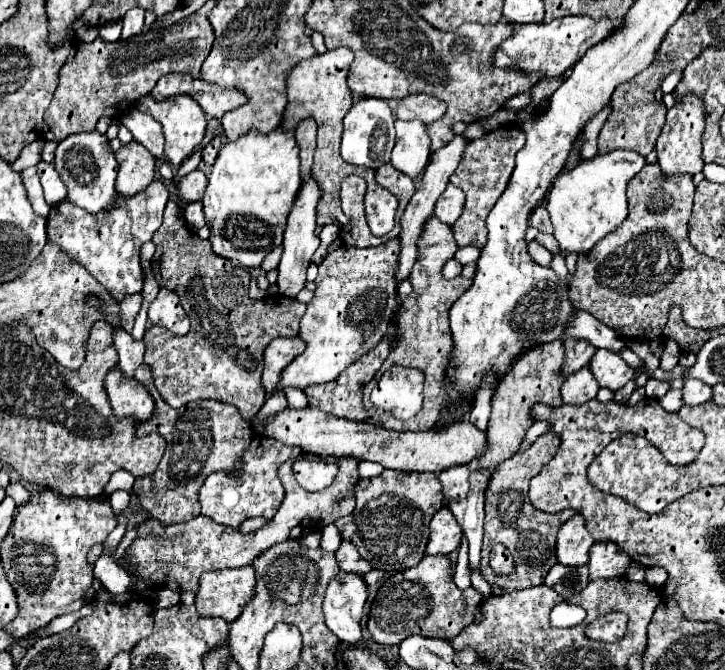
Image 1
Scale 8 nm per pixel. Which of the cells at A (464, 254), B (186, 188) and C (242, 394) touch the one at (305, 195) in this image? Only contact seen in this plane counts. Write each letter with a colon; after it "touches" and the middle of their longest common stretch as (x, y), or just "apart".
A: apart
B: apart
C: touches (287, 296)

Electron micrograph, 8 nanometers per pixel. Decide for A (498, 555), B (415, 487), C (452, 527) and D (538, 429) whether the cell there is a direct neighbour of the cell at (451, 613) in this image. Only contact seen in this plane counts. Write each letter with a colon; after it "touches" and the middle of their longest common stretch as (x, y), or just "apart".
A: apart
B: touches (413, 566)
C: touches (436, 555)
D: apart

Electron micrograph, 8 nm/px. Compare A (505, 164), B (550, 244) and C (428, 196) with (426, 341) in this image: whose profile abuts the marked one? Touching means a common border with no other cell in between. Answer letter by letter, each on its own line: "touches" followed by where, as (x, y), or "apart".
A: touches (453, 237)
B: apart
C: touches (416, 246)

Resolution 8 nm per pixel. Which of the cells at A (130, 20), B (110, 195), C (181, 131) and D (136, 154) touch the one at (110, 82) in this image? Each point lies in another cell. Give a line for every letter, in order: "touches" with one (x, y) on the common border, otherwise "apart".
A: touches (132, 35)
B: touches (76, 133)
C: touches (140, 97)
D: apart

